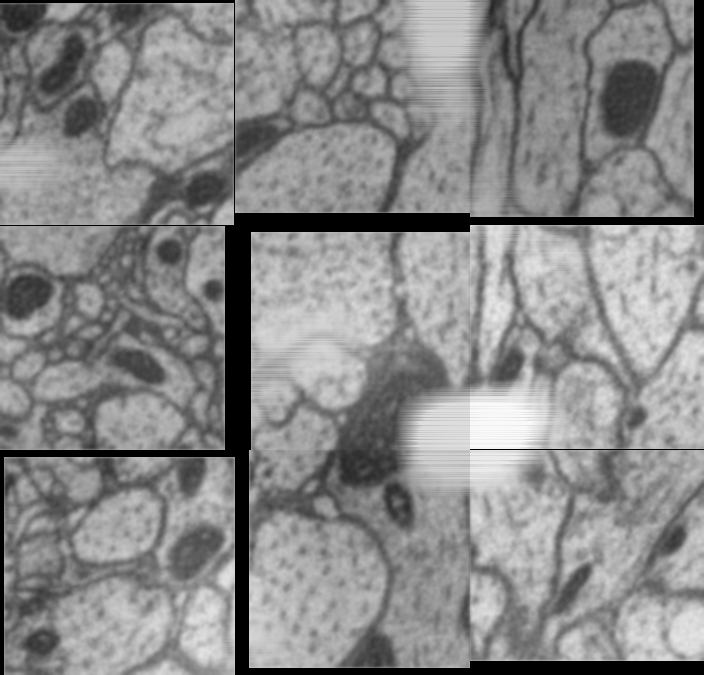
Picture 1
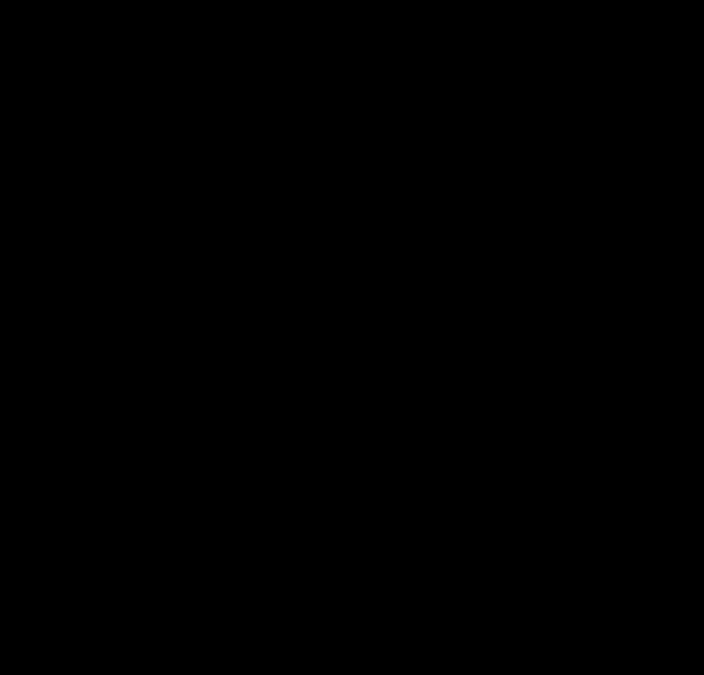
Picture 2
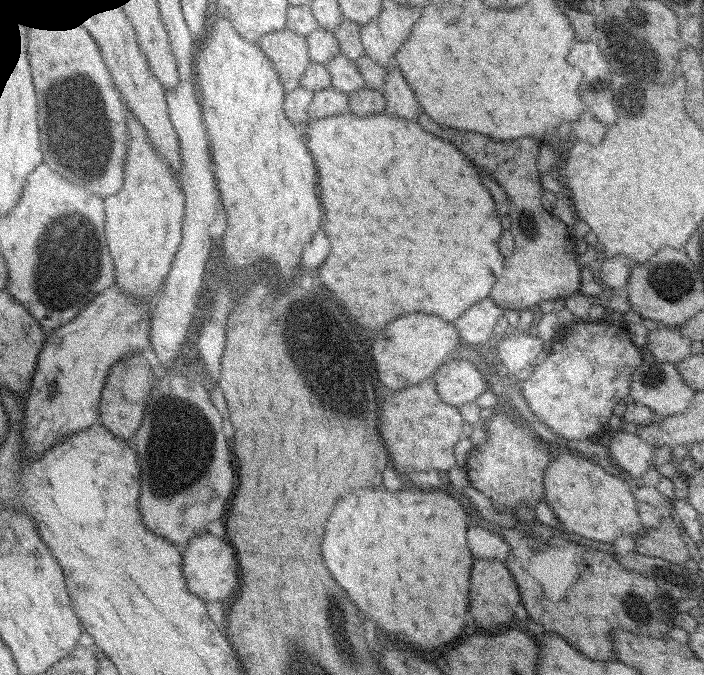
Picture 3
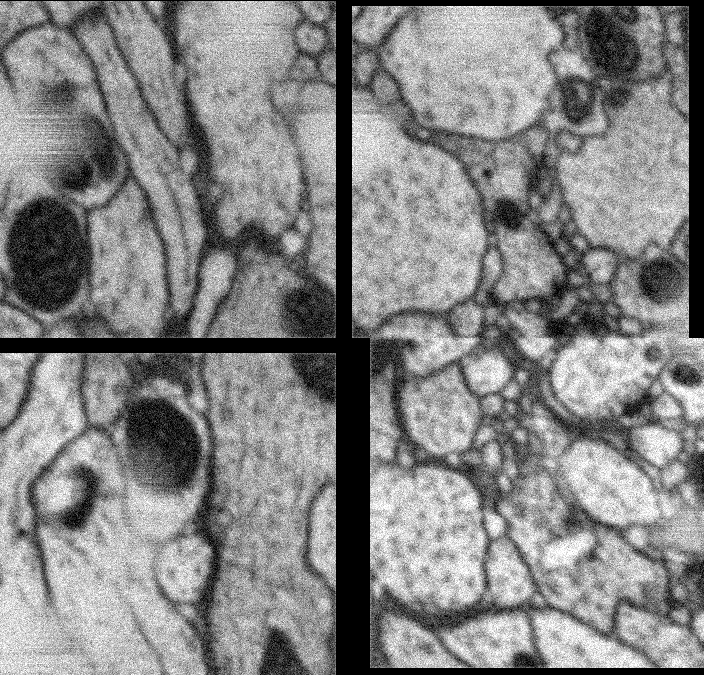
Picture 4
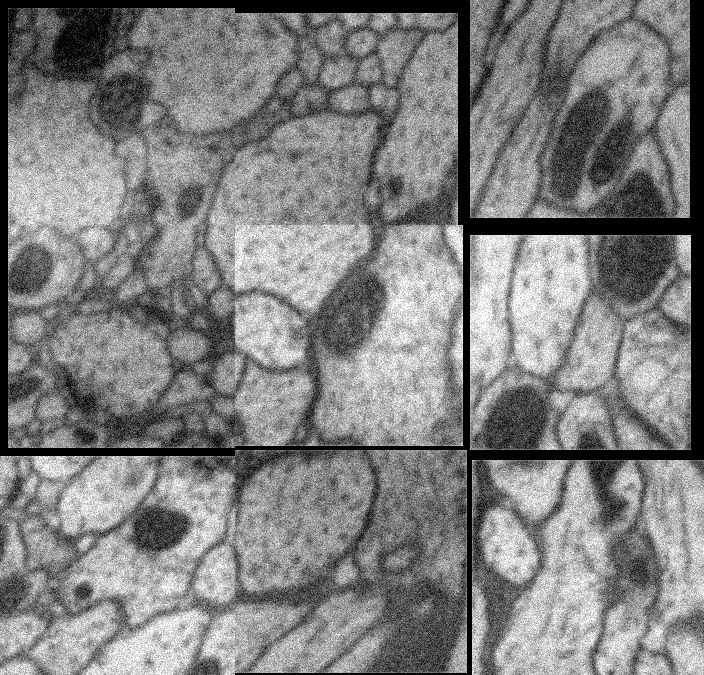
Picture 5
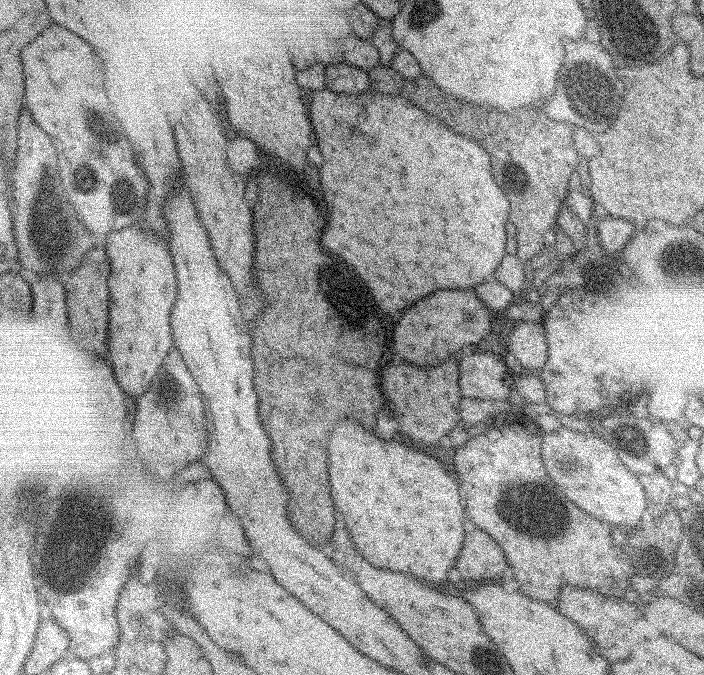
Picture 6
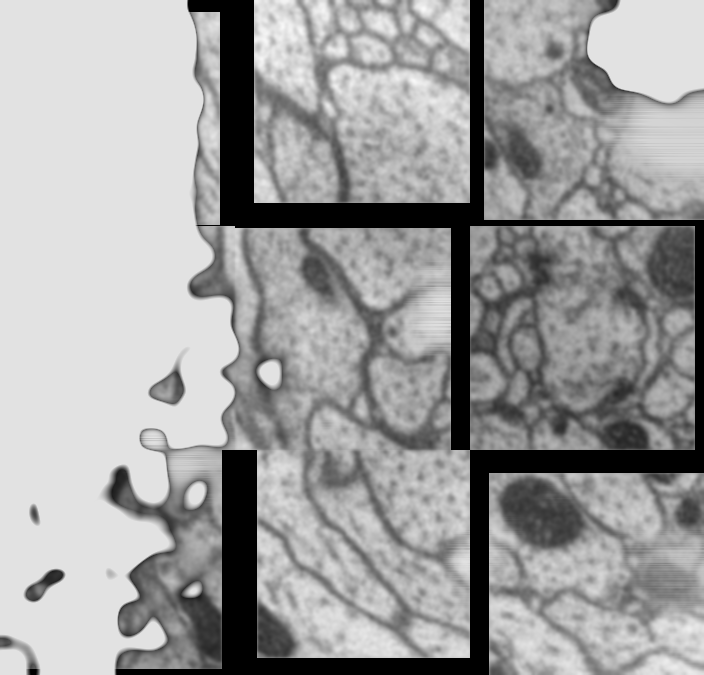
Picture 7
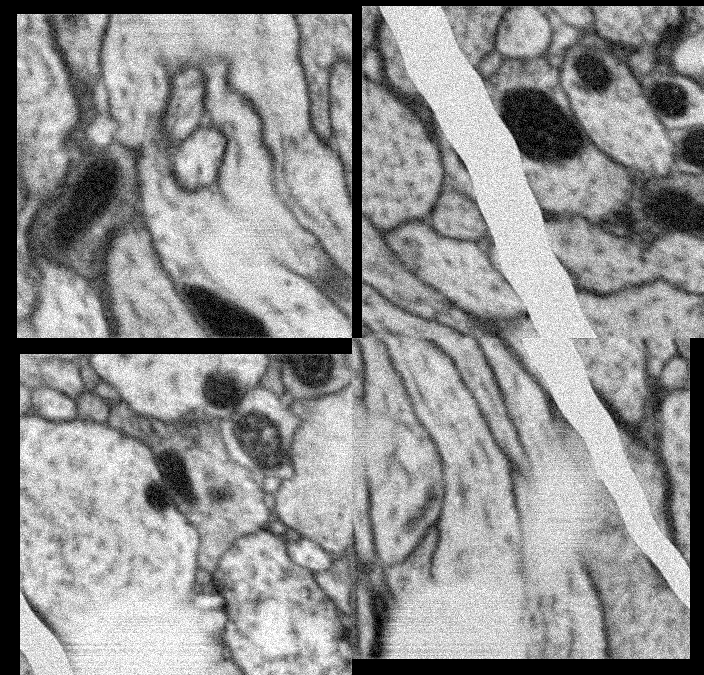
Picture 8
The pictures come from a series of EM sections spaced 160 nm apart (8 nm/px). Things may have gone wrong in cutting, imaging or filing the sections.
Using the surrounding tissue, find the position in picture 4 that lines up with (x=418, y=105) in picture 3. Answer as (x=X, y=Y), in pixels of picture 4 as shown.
(x=402, y=111)

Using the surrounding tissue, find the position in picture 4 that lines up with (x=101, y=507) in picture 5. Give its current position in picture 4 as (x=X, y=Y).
(x=619, y=493)

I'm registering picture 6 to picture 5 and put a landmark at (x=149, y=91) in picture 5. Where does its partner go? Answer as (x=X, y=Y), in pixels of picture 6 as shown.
(x=562, y=83)

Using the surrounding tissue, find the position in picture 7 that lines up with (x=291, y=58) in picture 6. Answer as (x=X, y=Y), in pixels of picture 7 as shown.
(x=310, y=35)

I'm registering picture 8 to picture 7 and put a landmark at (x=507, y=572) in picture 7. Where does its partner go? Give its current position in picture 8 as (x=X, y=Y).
(x=476, y=230)

